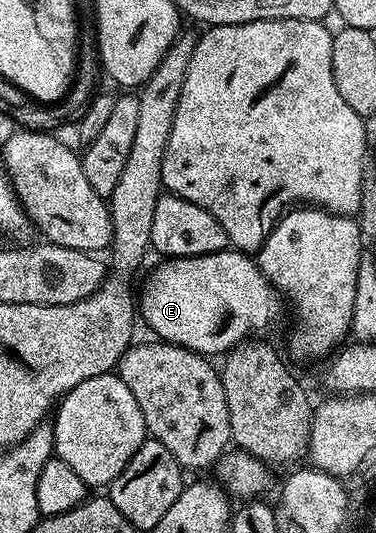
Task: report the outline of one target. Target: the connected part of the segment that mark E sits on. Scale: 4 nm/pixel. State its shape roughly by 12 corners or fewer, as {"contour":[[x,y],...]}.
{"contour":[[233,247],[146,277],[155,338],[225,355],[262,335],[280,295]]}

